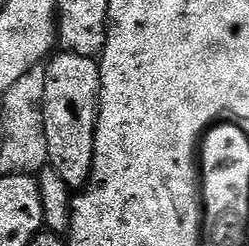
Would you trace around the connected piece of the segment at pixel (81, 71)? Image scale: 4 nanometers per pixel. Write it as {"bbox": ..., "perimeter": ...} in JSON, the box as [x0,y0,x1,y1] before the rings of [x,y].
{"bbox":[41,51,99,190],"perimeter":[[[59,51],[49,57],[41,104],[42,129],[47,134],[49,167],[71,190],[81,190],[90,181],[98,125],[99,61],[95,57]]]}

